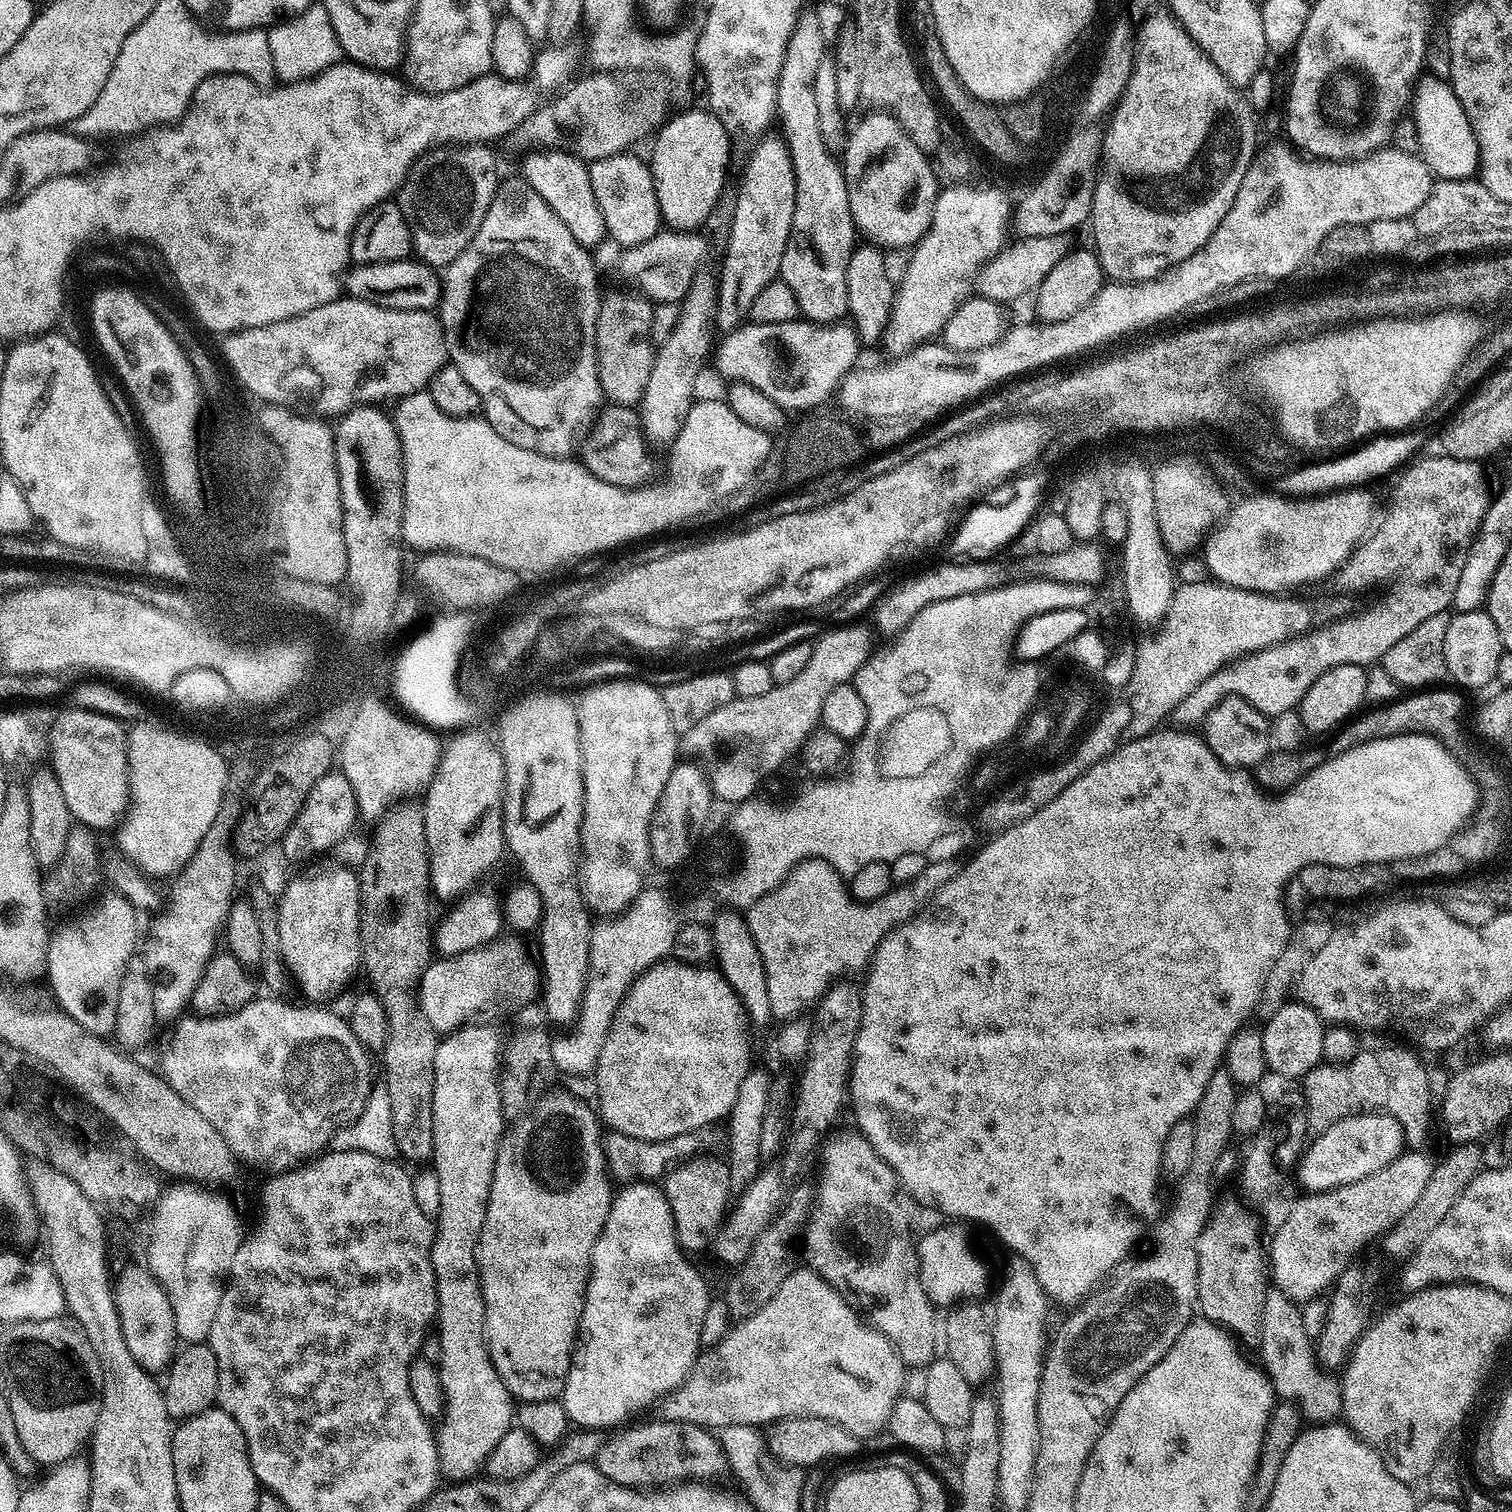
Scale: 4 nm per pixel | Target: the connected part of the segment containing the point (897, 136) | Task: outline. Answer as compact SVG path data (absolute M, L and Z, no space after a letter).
M872 110L865 120L849 131L843 145L844 180L848 183L850 214L856 223L857 233L865 241L881 249L911 249L932 221L938 181L932 169L931 159L906 133L904 127L883 110Z

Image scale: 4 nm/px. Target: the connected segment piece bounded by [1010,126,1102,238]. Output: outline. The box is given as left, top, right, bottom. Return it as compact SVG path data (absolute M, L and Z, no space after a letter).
M1095 127L1073 131L1067 149L1044 172L1047 179L1033 183L1028 193L1014 204L1010 216L1011 231L1017 237L1062 236L1072 234L1079 224L1087 225L1092 215L1098 169L1102 163L1102 136Z

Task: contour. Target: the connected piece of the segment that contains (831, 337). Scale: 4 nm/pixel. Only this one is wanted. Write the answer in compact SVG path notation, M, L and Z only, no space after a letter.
M797 318L790 322L770 322L769 324L753 324L751 322L744 322L741 328L736 328L724 341L717 343L714 348L712 356L712 363L714 362L715 368L725 376L725 381L735 382L737 384L749 384L754 386L754 390L762 390L762 394L766 394L766 398L774 398L774 402L778 402L778 406L782 406L786 410L792 410L792 408L808 408L804 410L816 410L824 404L828 399L833 399L834 393L839 389L840 382L843 380L846 373L851 372L853 368L857 367L858 360L856 355L862 351L862 345L860 343L860 337L856 334L856 329L851 323L837 322L831 324L818 324L813 323L811 320L805 318Z

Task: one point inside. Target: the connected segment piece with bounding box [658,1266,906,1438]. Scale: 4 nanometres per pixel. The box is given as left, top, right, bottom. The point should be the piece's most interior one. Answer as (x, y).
(806, 1353)

